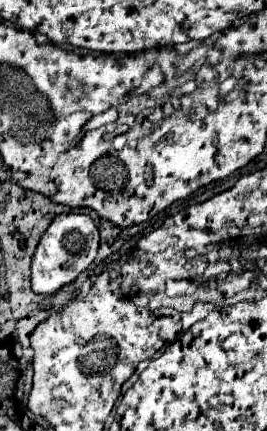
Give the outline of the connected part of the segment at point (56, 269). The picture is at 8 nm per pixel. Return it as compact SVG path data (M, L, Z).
M78 212L56 216L48 230L44 232L32 258L32 290L36 294L56 294L62 286L74 282L94 262L98 244L100 244L98 226L90 216Z

